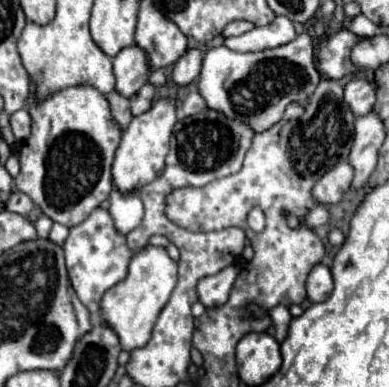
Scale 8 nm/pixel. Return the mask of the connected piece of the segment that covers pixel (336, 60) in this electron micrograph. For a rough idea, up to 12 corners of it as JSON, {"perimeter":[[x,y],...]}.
{"perimeter":[[340,27],[316,39],[324,79],[358,75],[350,53],[364,37]]}

